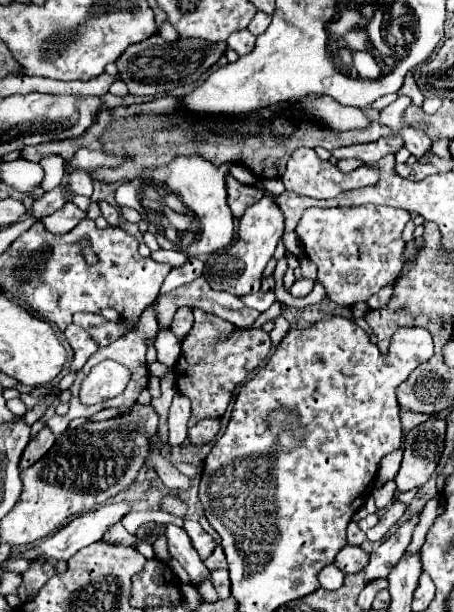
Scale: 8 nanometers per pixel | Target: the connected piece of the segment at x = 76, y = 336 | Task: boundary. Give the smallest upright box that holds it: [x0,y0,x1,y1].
[63,324,99,370]

